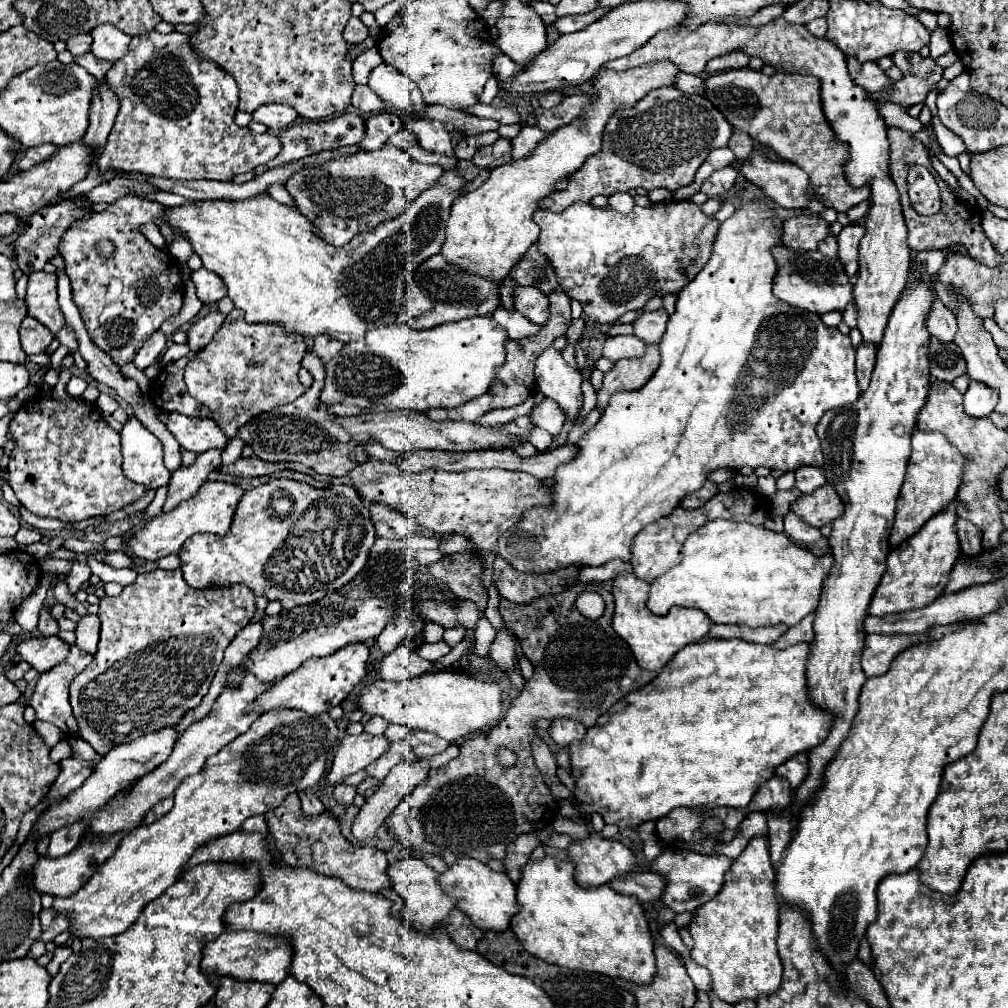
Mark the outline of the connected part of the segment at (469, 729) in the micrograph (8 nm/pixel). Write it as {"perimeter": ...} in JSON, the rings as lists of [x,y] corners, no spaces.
{"perimeter":[[[442,670],[438,674],[422,674],[414,680],[388,682],[376,680],[364,686],[358,698],[358,708],[366,714],[382,716],[388,722],[404,724],[410,730],[428,730],[448,742],[456,742],[474,732],[484,732],[500,722],[502,692],[496,682],[482,682],[462,672]]]}

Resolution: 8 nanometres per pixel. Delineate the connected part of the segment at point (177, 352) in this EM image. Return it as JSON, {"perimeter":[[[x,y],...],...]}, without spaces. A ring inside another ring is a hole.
{"perimeter":[[[172,344],[172,346],[164,352],[164,356],[162,356],[162,364],[170,364],[170,362],[186,356],[188,352],[190,352],[190,346],[188,346],[188,344]]]}

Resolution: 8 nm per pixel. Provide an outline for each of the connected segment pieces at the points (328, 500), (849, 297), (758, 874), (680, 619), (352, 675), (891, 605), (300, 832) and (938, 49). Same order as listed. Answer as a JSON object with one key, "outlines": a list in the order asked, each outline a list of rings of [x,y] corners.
{"outlines":[[[[272,478],[268,484],[252,488],[242,496],[230,534],[194,534],[184,542],[178,556],[182,560],[184,578],[194,588],[246,584],[256,596],[278,600],[284,610],[292,610],[318,602],[328,592],[348,584],[364,568],[374,538],[376,530],[370,520],[370,510],[354,486],[336,484],[316,488],[292,478]]],[[[784,246],[774,248],[774,258],[778,262],[778,274],[774,278],[774,294],[788,302],[790,306],[824,314],[824,312],[844,312],[848,304],[854,300],[854,286],[844,266],[836,258],[828,258],[820,252],[802,252],[802,250],[786,250]]],[[[756,836],[732,862],[720,894],[702,904],[688,926],[694,940],[690,958],[710,972],[712,994],[728,1004],[758,1000],[780,988],[782,962],[776,948],[780,906],[774,898],[774,878],[768,838]]],[[[620,574],[614,578],[612,586],[612,596],[614,596],[614,630],[618,636],[622,636],[628,646],[634,652],[634,658],[642,670],[650,672],[660,672],[662,670],[662,660],[668,660],[674,656],[680,648],[682,642],[692,642],[700,640],[708,634],[710,630],[710,618],[702,614],[702,610],[694,608],[684,608],[684,606],[672,606],[666,616],[656,616],[646,608],[646,598],[648,598],[648,584],[634,574]]],[[[364,642],[344,646],[336,650],[332,656],[326,658],[310,658],[298,670],[276,682],[268,692],[256,698],[250,710],[266,712],[266,710],[280,710],[280,708],[298,708],[306,714],[322,714],[328,712],[332,706],[340,704],[366,676],[368,664],[368,646]]],[[[952,500],[940,514],[932,516],[918,534],[910,536],[906,542],[902,542],[898,548],[890,550],[888,554],[888,570],[882,576],[876,594],[870,602],[870,614],[884,616],[884,614],[896,614],[896,612],[908,612],[918,610],[934,602],[948,580],[944,580],[954,562],[960,556],[960,540],[956,534],[956,508],[960,506],[958,500]]],[[[290,794],[284,798],[284,802],[264,814],[266,824],[270,828],[270,834],[274,838],[274,844],[282,852],[282,860],[288,866],[296,868],[308,868],[316,874],[326,874],[332,878],[342,880],[346,886],[354,890],[364,890],[372,894],[382,894],[384,890],[390,890],[390,876],[388,876],[388,860],[386,854],[372,846],[352,846],[340,832],[340,826],[336,818],[330,818],[328,814],[320,814],[318,818],[306,818],[300,808],[298,794]]],[[[936,28],[928,46],[930,46],[930,58],[938,58],[938,56],[946,54],[948,50],[952,50],[952,42],[950,42],[950,34],[948,34],[948,30]]]]}

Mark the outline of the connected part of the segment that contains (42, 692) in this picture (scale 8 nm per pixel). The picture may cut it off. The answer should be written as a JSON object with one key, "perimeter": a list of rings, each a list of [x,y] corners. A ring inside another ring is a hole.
{"perimeter":[[[72,646],[72,648],[70,648],[70,658],[66,658],[66,662],[54,666],[52,670],[44,672],[44,674],[38,678],[38,682],[36,682],[36,686],[34,686],[34,692],[32,692],[30,700],[28,700],[28,704],[36,710],[36,718],[38,718],[38,720],[44,720],[44,722],[56,724],[56,726],[64,732],[64,736],[76,736],[76,734],[78,734],[78,730],[76,730],[78,724],[76,724],[76,720],[74,720],[74,716],[72,716],[72,706],[70,706],[70,700],[68,700],[68,688],[70,688],[72,680],[74,680],[90,662],[92,662],[92,656],[90,656],[90,654],[86,654],[84,650],[78,650],[78,646]]]}

